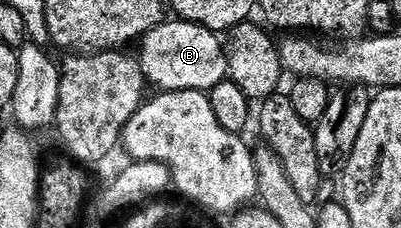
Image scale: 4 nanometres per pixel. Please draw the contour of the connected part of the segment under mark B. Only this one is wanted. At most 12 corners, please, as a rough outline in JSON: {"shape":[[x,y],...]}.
{"shape":[[167,19],[137,60],[156,90],[210,91],[228,80],[220,34]]}

